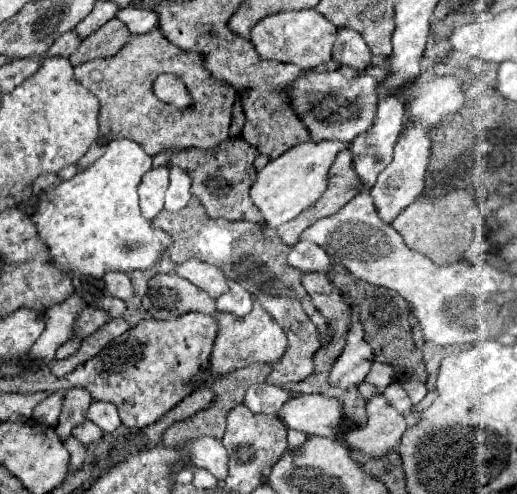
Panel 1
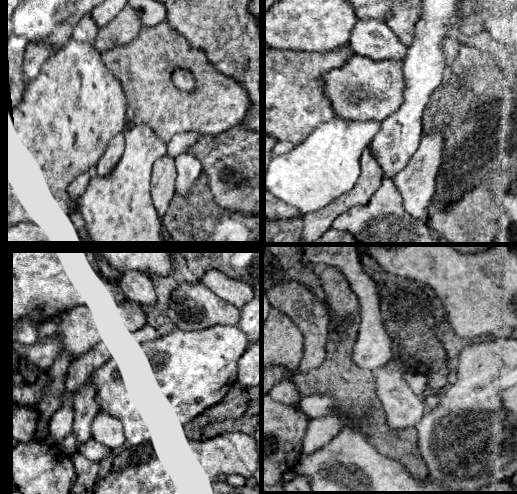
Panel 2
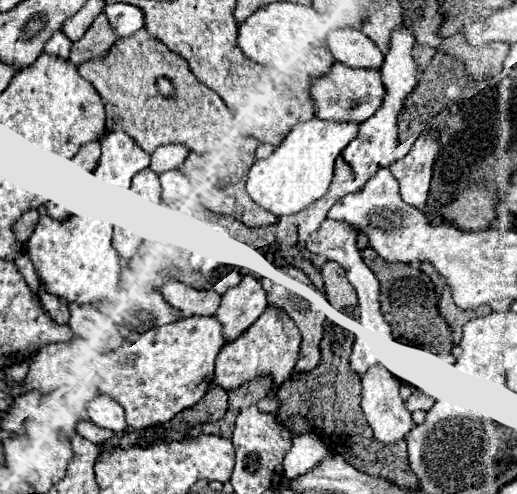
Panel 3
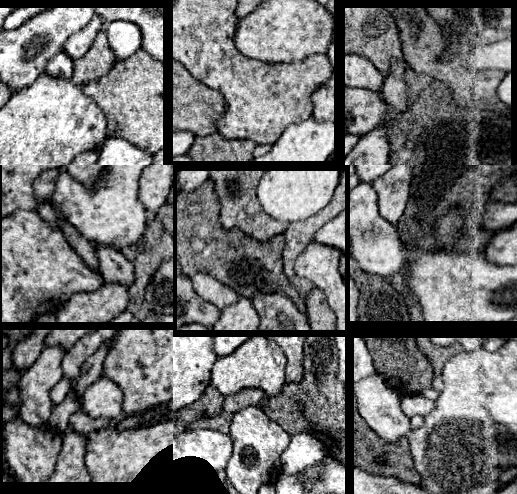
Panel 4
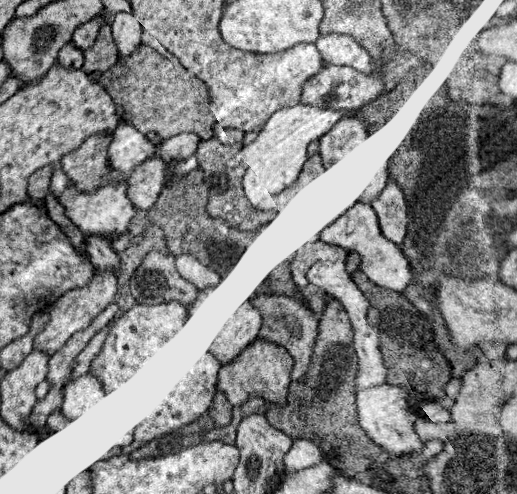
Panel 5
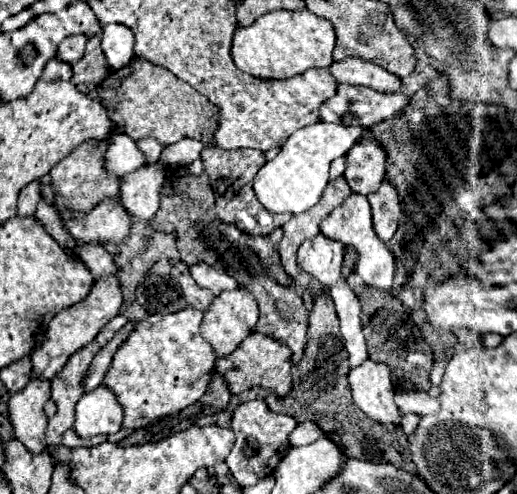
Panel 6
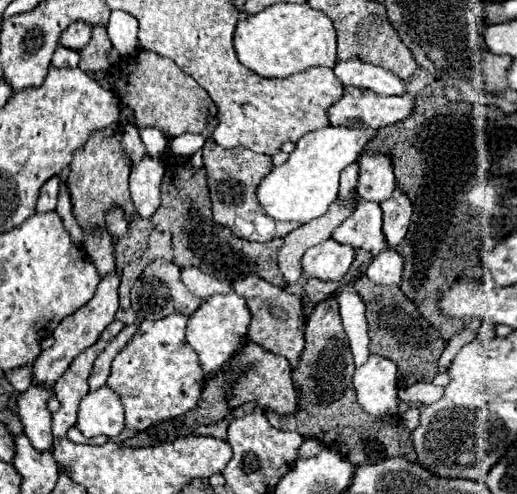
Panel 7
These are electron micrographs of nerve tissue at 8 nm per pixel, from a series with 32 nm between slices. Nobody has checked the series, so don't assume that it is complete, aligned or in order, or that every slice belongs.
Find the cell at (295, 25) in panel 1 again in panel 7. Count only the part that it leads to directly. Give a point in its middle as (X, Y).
(284, 40)

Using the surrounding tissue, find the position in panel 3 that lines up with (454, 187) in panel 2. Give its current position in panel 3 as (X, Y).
(455, 176)

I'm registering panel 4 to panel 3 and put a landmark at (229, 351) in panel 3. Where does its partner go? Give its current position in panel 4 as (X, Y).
(224, 360)

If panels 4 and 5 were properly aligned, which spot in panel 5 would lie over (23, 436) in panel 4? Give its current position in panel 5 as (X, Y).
(1, 432)

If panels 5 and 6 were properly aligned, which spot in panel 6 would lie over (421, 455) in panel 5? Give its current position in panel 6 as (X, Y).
(402, 427)

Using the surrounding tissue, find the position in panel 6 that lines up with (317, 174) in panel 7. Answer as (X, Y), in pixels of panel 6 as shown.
(309, 164)

